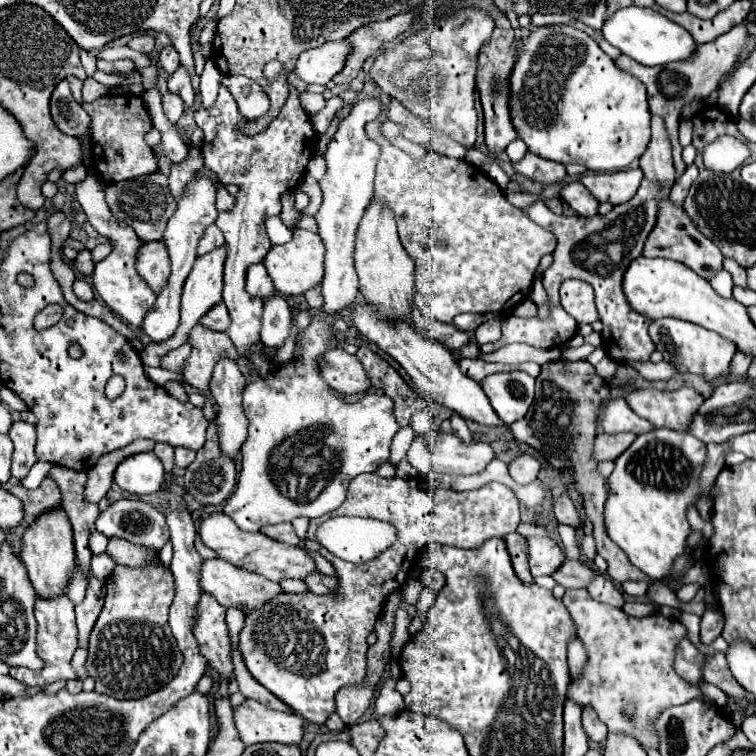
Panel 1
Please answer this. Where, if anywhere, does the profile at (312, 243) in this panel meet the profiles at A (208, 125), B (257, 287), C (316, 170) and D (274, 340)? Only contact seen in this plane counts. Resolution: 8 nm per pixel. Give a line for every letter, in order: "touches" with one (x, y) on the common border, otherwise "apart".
A: touches (266, 253)
B: touches (269, 276)
C: apart
D: touches (281, 294)

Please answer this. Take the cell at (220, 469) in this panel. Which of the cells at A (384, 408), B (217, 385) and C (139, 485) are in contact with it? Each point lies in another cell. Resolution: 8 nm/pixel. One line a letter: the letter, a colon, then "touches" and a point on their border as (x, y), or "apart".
A: touches (233, 490)
B: touches (219, 445)
C: apart

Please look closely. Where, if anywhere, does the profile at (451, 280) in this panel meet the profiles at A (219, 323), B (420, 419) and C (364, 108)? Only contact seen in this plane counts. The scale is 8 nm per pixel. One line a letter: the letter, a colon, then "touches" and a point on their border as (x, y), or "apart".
A: apart
B: apart
C: touches (378, 156)

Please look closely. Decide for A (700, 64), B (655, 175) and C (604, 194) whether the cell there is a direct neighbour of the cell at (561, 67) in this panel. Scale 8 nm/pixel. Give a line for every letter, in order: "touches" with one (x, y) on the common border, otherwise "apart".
A: touches (640, 81)
B: touches (649, 141)
C: touches (614, 171)

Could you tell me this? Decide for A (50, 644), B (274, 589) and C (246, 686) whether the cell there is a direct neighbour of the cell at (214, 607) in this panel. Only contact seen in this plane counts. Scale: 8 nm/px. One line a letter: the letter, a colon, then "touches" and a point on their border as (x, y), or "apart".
A: apart
B: touches (216, 599)
C: touches (232, 663)

